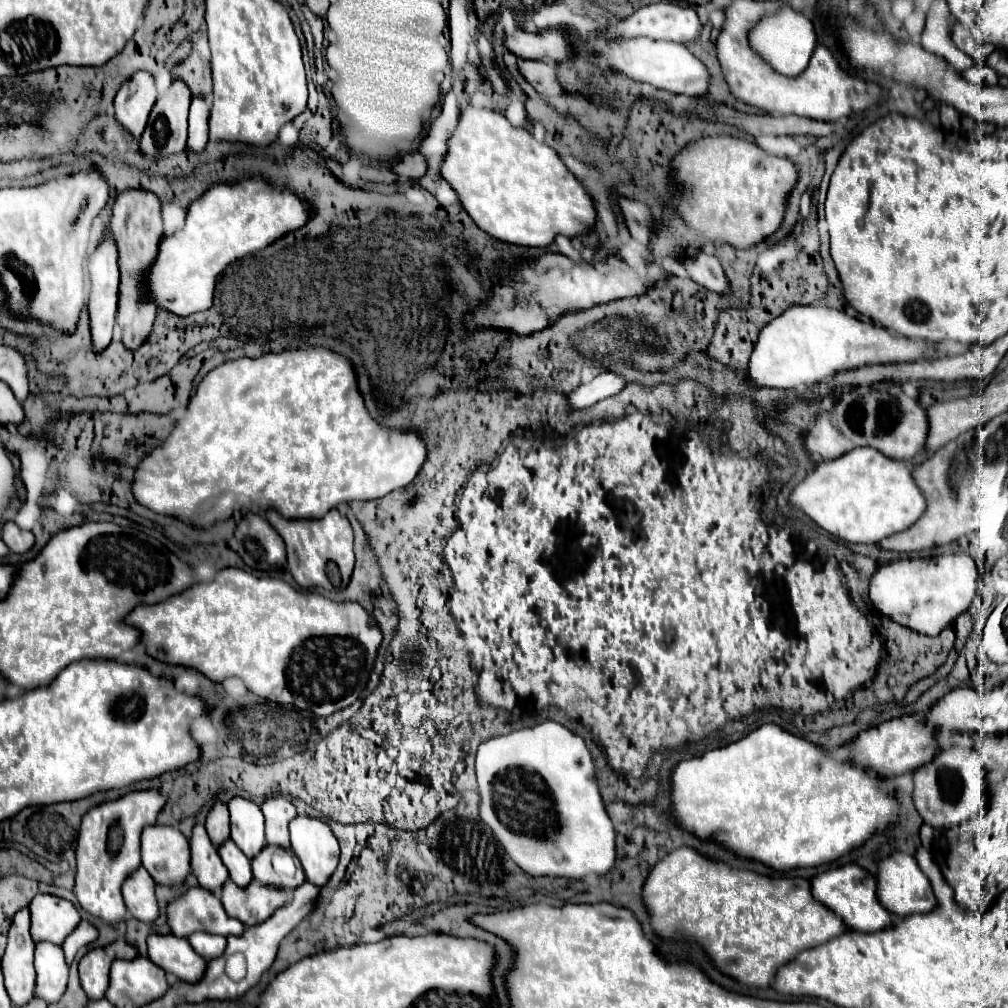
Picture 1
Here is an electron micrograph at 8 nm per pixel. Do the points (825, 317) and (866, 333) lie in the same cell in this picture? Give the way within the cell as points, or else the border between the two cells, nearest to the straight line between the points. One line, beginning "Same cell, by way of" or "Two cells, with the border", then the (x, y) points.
Same cell, by way of (869, 339)

